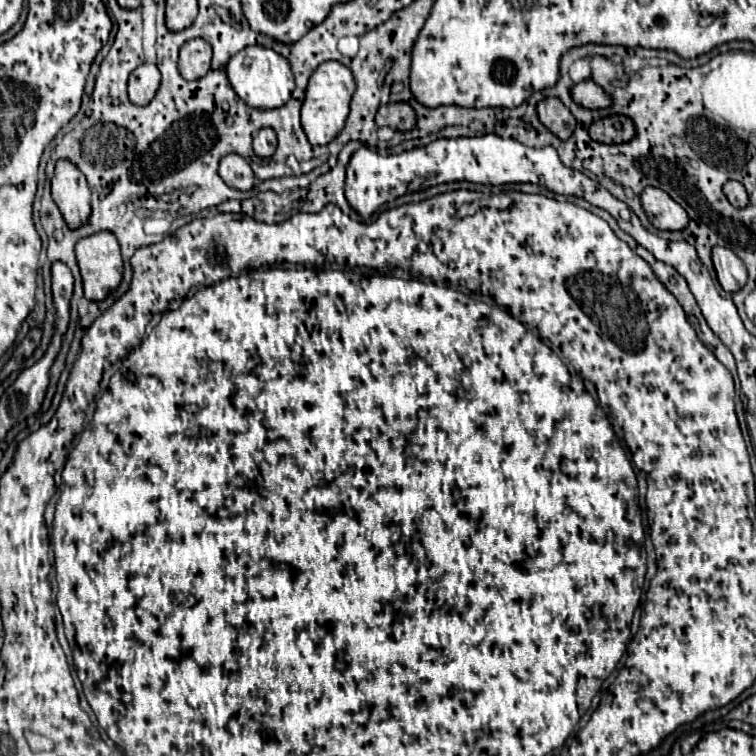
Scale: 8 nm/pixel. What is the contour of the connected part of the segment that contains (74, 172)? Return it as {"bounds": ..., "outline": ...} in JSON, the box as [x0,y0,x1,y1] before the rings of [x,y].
{"bounds":[51,158,91,228],"outline":[[[61,158],[57,162],[51,180],[51,192],[55,204],[71,228],[81,226],[87,220],[91,212],[91,192],[85,176],[71,160]]]}

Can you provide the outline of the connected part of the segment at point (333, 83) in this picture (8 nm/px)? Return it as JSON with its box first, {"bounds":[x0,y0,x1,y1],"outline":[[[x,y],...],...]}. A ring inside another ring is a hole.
{"bounds":[301,62,355,144],"outline":[[[323,62],[317,66],[317,70],[311,74],[307,90],[305,90],[305,100],[301,106],[301,126],[309,138],[311,144],[329,144],[337,132],[343,128],[345,116],[349,114],[349,100],[355,92],[355,82],[349,72],[341,62]]]}

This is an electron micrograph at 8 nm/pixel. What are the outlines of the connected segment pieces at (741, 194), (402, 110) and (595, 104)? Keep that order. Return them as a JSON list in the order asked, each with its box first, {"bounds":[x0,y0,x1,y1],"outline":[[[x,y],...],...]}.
[{"bounds":[723,180,749,208],"outline":[[[727,180],[727,182],[723,184],[723,192],[725,192],[727,200],[729,200],[733,206],[737,206],[737,208],[747,206],[747,202],[749,202],[749,200],[747,200],[747,192],[745,192],[745,188],[743,188],[741,182]]]},{"bounds":[377,102,415,130],"outline":[[[397,102],[397,104],[385,104],[379,108],[377,126],[389,126],[393,130],[411,130],[415,126],[415,112],[409,104]]]},{"bounds":[571,80,611,110],"outline":[[[585,80],[579,82],[571,88],[571,98],[589,110],[597,110],[597,108],[607,108],[611,104],[609,96],[603,92],[601,86],[597,86],[593,80]]]}]

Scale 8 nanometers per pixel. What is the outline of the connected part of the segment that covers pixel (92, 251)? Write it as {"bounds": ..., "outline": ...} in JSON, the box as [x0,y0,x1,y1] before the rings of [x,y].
{"bounds":[75,230,123,300],"outline":[[[101,230],[81,238],[75,246],[83,288],[87,300],[103,300],[121,284],[123,260],[117,238],[109,230]]]}

